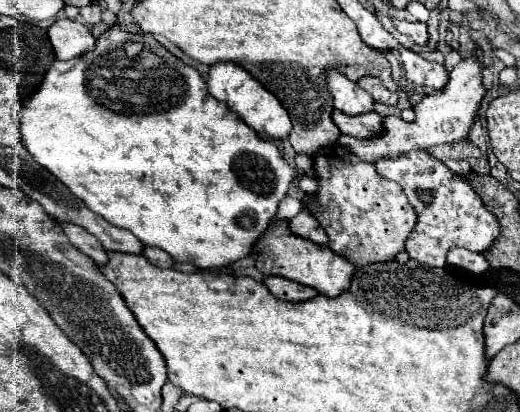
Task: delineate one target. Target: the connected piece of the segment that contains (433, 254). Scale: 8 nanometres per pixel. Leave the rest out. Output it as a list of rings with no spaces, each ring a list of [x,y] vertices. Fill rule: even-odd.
[[[411,150],[399,158],[383,158],[375,162],[375,168],[381,174],[381,178],[397,182],[407,194],[411,206],[415,206],[417,224],[405,242],[405,250],[413,260],[429,266],[443,266],[449,248],[461,246],[471,252],[483,252],[499,236],[499,224],[495,216],[483,206],[481,198],[471,190],[465,178],[453,174],[447,166],[443,166],[425,150]],[[417,188],[429,188],[433,192],[431,204],[423,204],[417,198]]]

